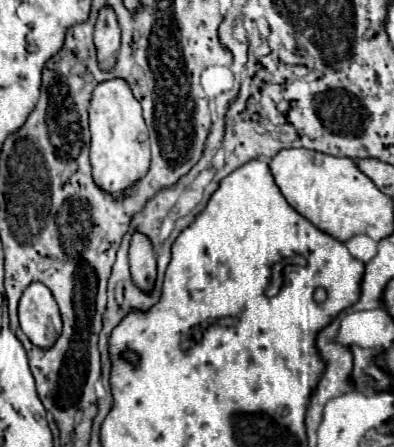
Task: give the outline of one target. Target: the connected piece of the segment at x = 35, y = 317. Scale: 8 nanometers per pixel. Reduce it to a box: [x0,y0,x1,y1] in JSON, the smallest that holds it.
[18,281,62,349]

